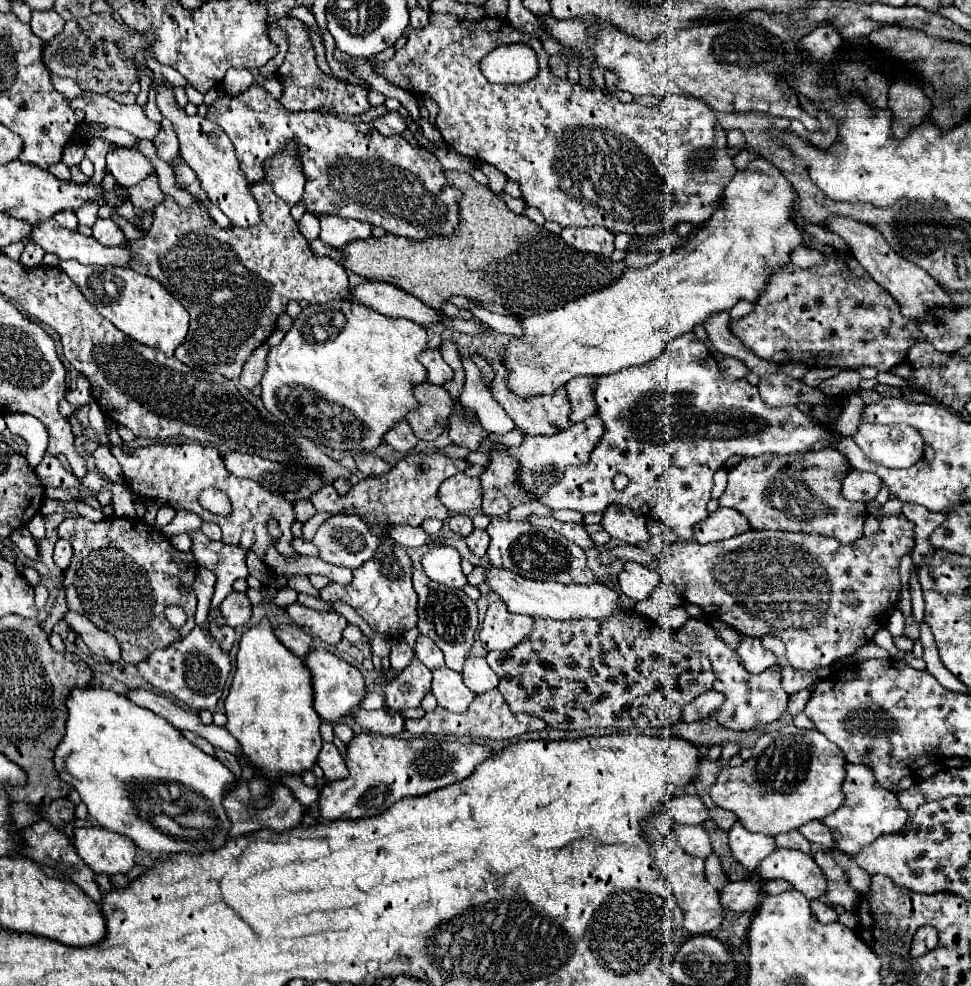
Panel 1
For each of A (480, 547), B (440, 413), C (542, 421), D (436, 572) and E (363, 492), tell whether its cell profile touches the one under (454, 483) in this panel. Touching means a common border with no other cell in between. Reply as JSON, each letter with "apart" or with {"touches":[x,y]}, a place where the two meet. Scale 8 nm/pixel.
{"A":"apart","B":"apart","C":"apart","D":"apart","E":{"touches":[438,491]}}

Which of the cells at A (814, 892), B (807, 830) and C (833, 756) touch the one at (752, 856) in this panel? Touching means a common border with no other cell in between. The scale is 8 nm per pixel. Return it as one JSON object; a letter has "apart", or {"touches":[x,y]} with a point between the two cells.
{"A":{"touches":[763,858]},"B":"apart","C":{"touches":[754,832]}}

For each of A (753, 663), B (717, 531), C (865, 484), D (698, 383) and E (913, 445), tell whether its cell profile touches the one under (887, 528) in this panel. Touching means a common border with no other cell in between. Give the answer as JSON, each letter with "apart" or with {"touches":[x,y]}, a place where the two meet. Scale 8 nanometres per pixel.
{"A":{"touches":[750,637]},"B":{"touches":[723,538]},"C":"apart","D":{"touches":[684,539]},"E":"apart"}

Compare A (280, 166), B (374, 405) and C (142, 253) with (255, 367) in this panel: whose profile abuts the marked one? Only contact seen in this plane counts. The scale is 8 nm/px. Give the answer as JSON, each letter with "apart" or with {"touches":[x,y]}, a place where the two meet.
{"A":"apart","B":{"touches":[265,366]},"C":{"touches":[248,357]}}

